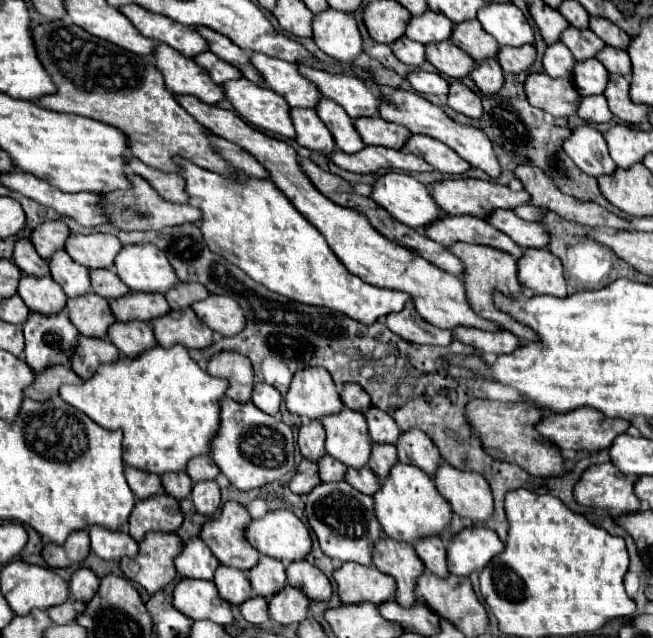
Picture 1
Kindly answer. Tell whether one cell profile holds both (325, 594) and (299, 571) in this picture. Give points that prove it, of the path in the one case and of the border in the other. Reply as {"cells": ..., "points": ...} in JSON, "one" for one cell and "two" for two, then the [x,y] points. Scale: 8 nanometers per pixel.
{"cells":"one","points":[[311,582]]}

